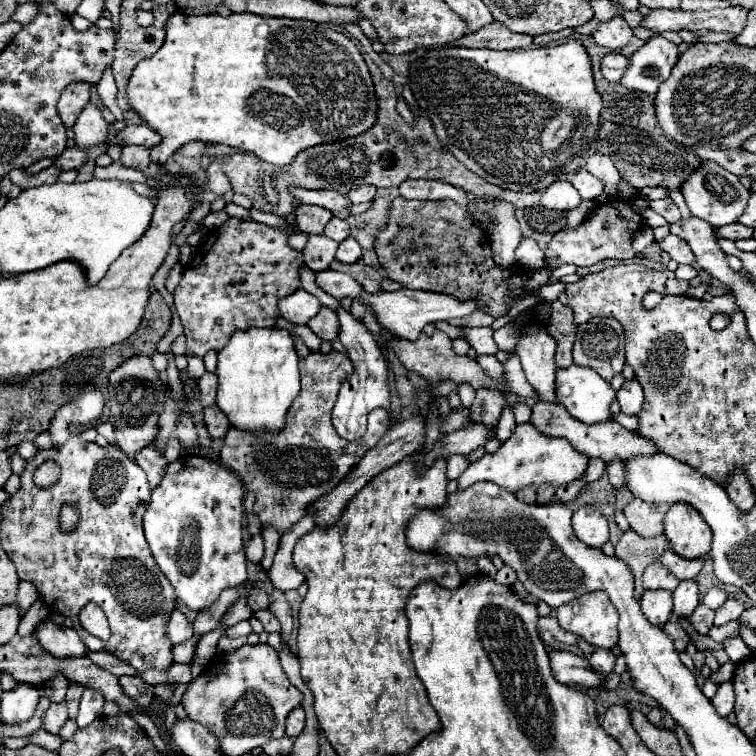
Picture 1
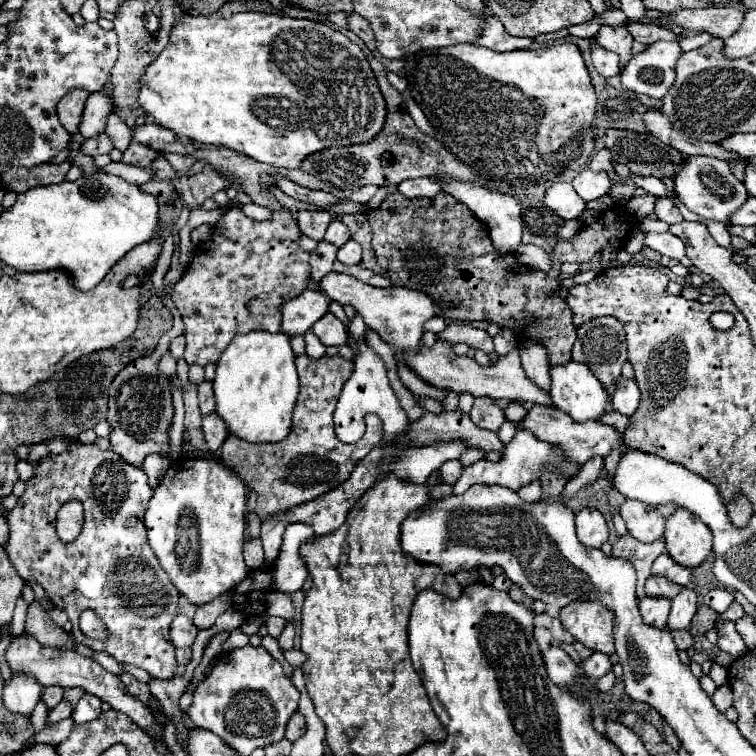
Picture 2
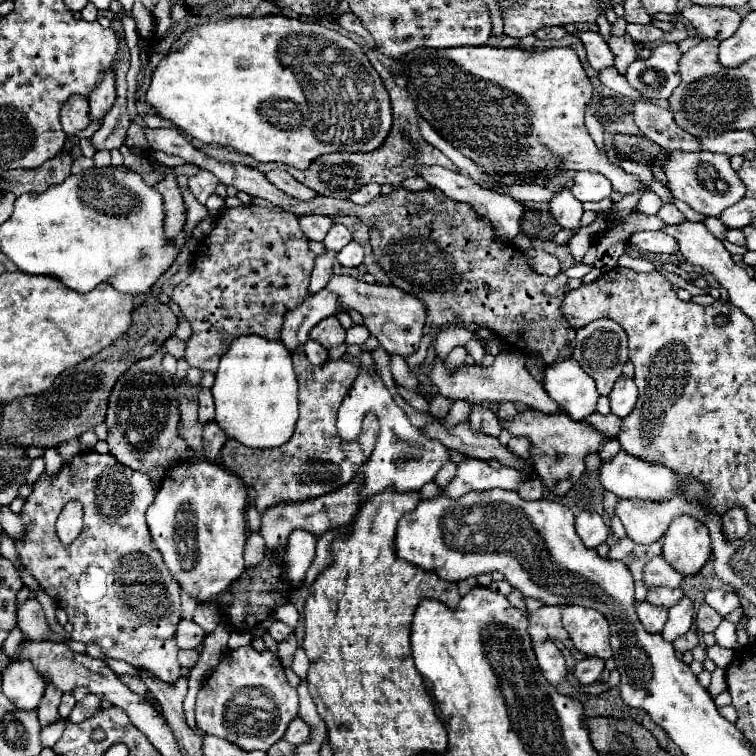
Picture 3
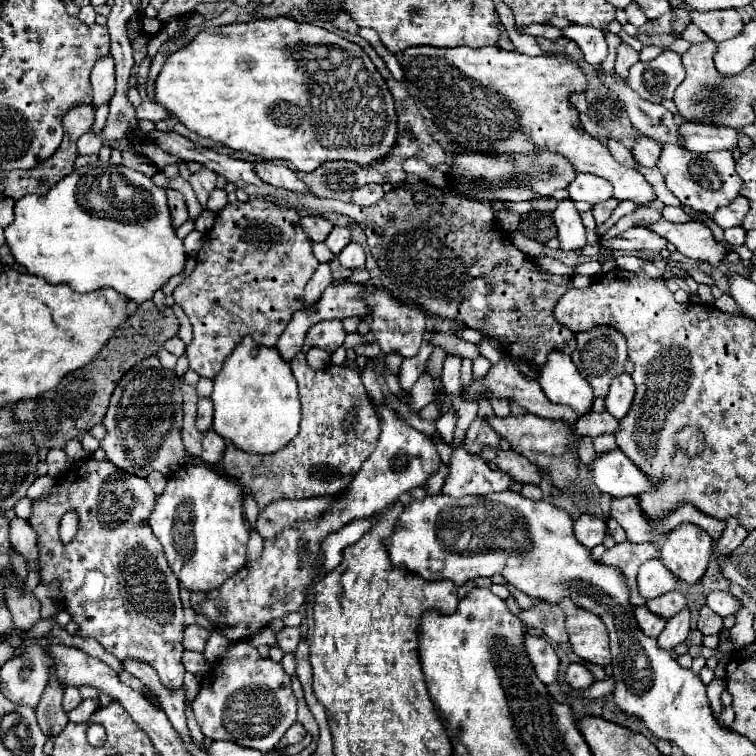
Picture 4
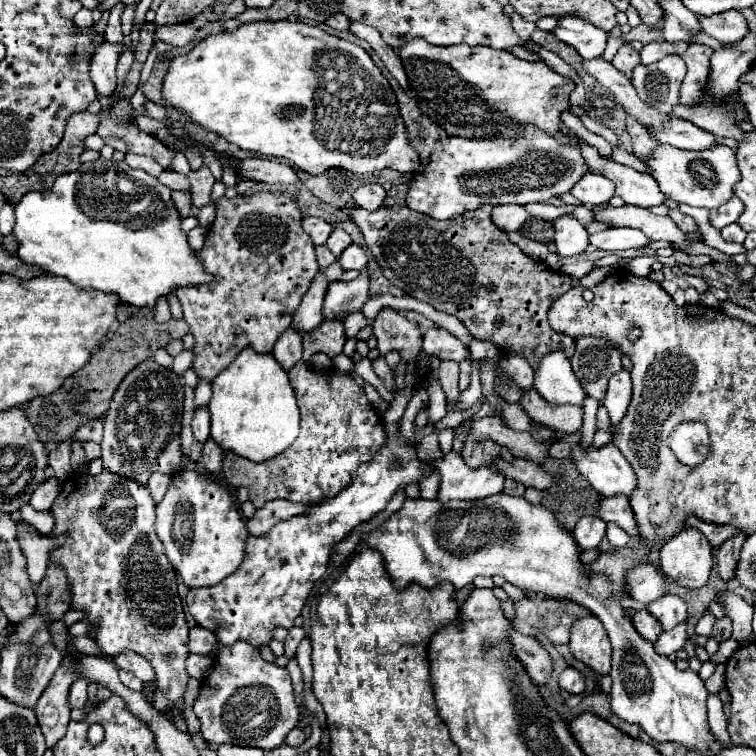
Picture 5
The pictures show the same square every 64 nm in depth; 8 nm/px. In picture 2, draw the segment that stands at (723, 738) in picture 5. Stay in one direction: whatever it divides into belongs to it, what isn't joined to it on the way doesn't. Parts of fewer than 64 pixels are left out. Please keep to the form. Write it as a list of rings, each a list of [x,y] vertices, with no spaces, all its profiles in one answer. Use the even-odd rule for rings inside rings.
[[[712,664],[710,678],[712,678],[714,684],[720,688],[720,686],[724,686],[724,684],[728,682],[728,672],[726,672],[726,668],[722,668],[722,666],[718,666],[718,664]]]

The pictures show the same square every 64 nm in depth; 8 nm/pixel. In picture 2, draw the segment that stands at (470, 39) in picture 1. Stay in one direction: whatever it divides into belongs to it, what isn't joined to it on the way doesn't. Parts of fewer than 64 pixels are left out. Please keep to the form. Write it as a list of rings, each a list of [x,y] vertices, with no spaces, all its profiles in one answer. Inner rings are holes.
[[[488,16],[486,26],[484,26],[484,34],[480,36],[480,40],[476,40],[476,44],[492,48],[496,52],[506,52],[506,50],[522,50],[522,48],[530,46],[532,40],[510,36],[496,16]]]

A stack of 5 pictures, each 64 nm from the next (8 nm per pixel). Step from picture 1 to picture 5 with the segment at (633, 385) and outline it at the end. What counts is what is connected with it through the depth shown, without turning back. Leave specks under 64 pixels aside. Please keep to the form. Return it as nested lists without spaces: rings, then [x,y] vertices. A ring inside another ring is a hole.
[[[620,370],[616,374],[612,374],[608,390],[606,390],[606,398],[604,398],[604,406],[608,410],[610,416],[610,424],[612,428],[624,418],[626,408],[630,404],[630,396],[632,396],[632,382],[630,382],[630,372]]]

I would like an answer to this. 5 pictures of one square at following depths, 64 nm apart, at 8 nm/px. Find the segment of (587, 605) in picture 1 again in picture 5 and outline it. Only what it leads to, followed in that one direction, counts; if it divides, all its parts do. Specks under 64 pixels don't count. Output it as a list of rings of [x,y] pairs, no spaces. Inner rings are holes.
[[[592,614],[578,618],[570,632],[570,652],[574,650],[574,658],[584,662],[596,674],[606,676],[610,672],[612,648],[608,634],[600,620]]]

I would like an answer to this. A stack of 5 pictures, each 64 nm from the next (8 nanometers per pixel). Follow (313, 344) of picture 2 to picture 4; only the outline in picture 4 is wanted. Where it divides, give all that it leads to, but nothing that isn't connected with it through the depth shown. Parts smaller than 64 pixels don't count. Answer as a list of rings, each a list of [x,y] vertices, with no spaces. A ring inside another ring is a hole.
[[[312,348],[308,354],[306,354],[306,360],[310,364],[310,368],[316,368],[316,370],[324,370],[330,366],[330,354],[320,350],[320,348]]]

